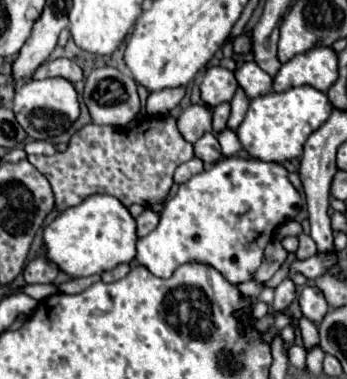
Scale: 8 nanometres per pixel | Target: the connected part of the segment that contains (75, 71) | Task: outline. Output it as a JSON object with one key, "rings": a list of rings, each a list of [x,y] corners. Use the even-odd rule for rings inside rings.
{"rings":[[[57,58],[57,60],[49,60],[49,62],[41,64],[31,74],[33,80],[41,80],[41,78],[49,78],[49,76],[59,76],[59,78],[65,78],[69,82],[77,82],[77,80],[83,78],[83,72],[81,72],[81,68],[73,60]]]}

